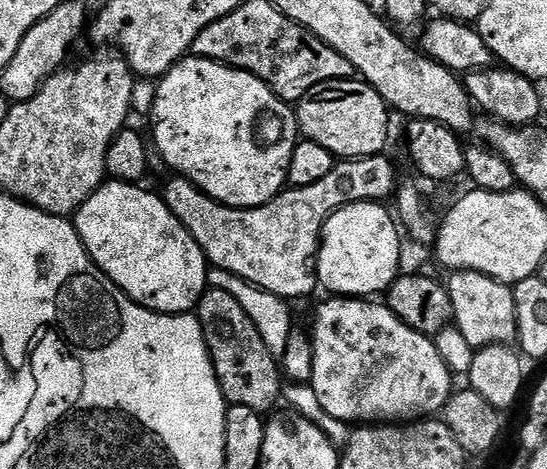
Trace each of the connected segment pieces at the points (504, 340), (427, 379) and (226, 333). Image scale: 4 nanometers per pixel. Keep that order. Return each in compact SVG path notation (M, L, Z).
M456 270L449 276L452 277L446 280L446 287L452 303L452 318L454 327L460 331L462 338L466 338L466 342L470 342L470 346L474 350L496 345L511 345L517 339L516 331L518 330L515 291L509 285L503 284L501 280L495 280L481 272Z
M328 298L328 301L321 306L316 312L316 321L310 327L310 335L312 338L312 349L314 350L314 374L312 375L312 389L318 396L318 401L322 404L322 409L327 414L332 415L336 419L345 422L353 422L360 426L379 426L389 422L415 422L425 418L432 418L443 409L448 399L451 398L454 391L454 374L446 366L446 362L442 362L442 354L438 354L436 349L436 341L431 336L424 336L418 330L410 330L410 326L406 326L406 322L402 322L388 309L387 303L373 302L368 298L360 298L355 301L356 309L348 312L349 301L344 298Z
M209 287L200 298L198 315L224 399L229 405L250 406L255 412L271 413L271 408L281 399L282 369L277 357L270 354L262 334L258 334L258 326L254 326L250 314L242 309L242 302L226 290Z

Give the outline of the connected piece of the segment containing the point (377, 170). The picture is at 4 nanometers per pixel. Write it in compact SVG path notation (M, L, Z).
M387 155L363 156L360 160L341 159L326 174L326 178L314 182L314 186L302 186L301 188L289 187L270 202L266 202L257 208L231 208L225 204L219 204L214 198L210 198L198 186L194 186L182 175L176 174L165 183L162 195L166 206L186 226L186 230L198 242L198 246L204 251L212 268L221 268L229 272L231 276L242 278L255 288L261 288L275 296L283 296L289 302L300 300L308 296L312 291L317 291L318 277L316 275L315 259L318 255L318 234L323 232L324 223L336 212L337 208L343 208L345 204L367 204L369 202L384 202L395 193L398 187L396 180L396 168L387 160Z

